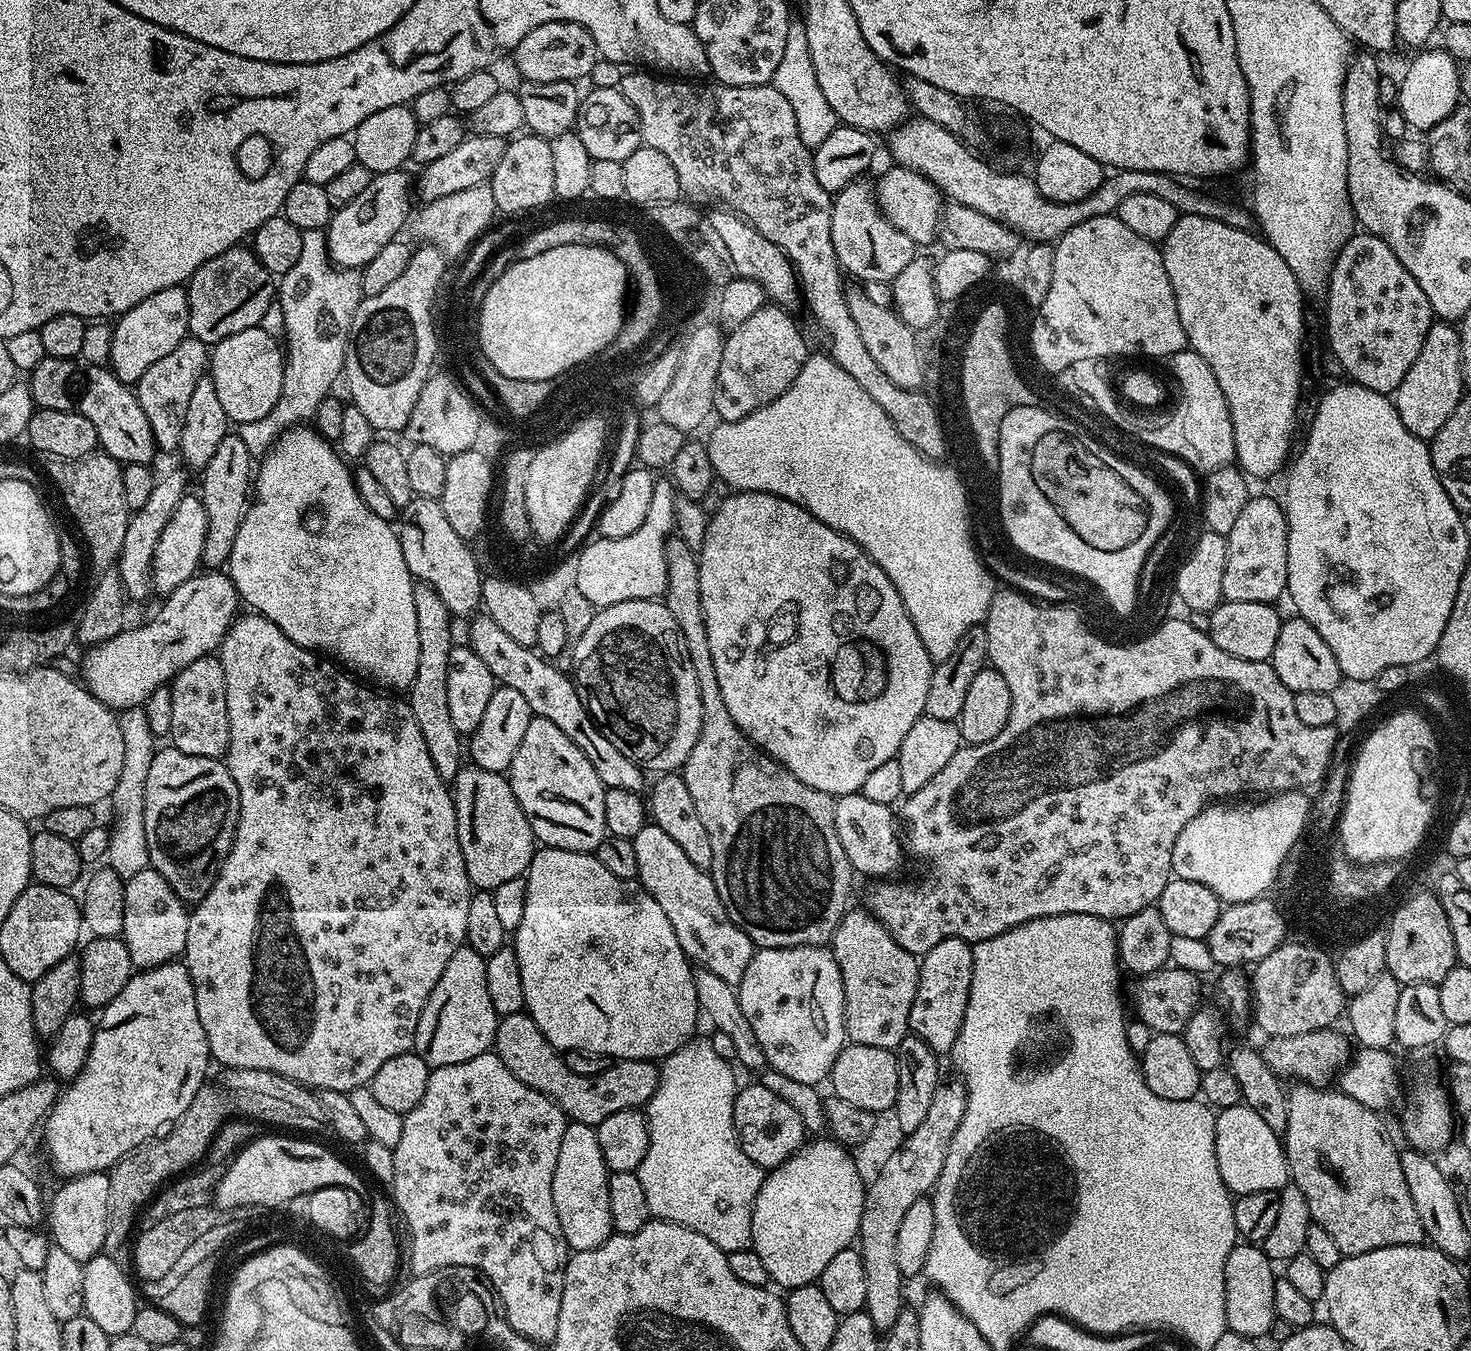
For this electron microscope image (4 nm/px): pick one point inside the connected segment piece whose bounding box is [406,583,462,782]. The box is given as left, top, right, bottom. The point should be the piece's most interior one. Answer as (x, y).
(426, 696)

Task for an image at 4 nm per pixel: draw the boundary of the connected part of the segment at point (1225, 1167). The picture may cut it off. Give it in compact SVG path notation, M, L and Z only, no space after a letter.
M1243 1102L1219 1109L1216 1117L1216 1157L1222 1182L1236 1196L1254 1194L1254 1190L1279 1192L1289 1183L1288 1160L1284 1157L1281 1137Z

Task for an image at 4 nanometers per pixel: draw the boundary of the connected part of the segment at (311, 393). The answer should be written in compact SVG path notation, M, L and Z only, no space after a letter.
M319 228L304 233L298 262L278 280L278 306L284 315L286 340L282 394L274 410L258 422L239 425L238 435L254 458L268 455L273 444L293 426L315 417L318 406L333 395L336 379L344 370L344 355L352 332L352 316L360 305L360 272L333 266L328 259L328 241Z

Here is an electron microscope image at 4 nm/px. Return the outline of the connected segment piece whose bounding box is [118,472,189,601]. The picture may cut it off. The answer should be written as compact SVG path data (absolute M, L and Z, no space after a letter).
M168 472L157 479L150 499L146 501L146 506L137 508L131 513L126 526L126 538L122 538L122 550L118 557L120 583L124 585L124 591L129 601L144 600L148 595L153 595L152 559L154 550L158 546L158 538L162 538L162 530L166 526L166 522L170 522L178 502L188 491L188 480L182 473Z

